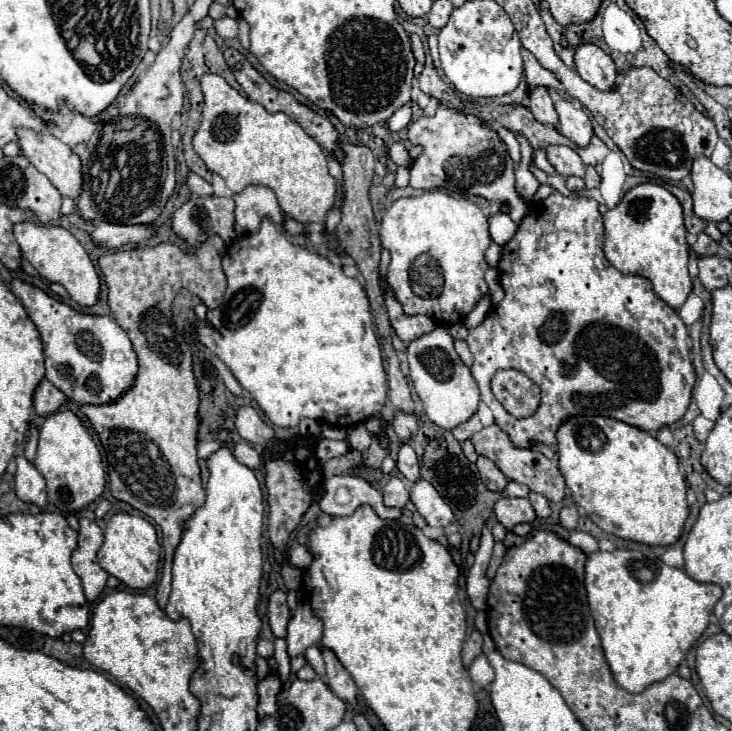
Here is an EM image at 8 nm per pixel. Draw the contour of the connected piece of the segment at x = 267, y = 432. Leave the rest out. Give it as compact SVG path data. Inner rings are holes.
M244 405L236 411L236 431L242 439L246 439L248 443L254 445L266 445L274 441L274 431L260 419L260 415L256 413L254 407Z

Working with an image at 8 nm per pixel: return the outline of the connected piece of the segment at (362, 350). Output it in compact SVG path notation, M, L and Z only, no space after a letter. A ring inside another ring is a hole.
M262 219L258 233L236 239L226 249L222 265L224 265L224 273L228 277L228 287L226 287L226 293L224 293L224 301L218 309L208 311L206 321L196 321L196 323L192 323L192 327L198 331L200 343L204 347L208 347L212 353L216 353L226 363L226 367L232 371L232 375L238 379L238 383L252 395L252 399L260 405L260 409L266 413L266 417L274 425L296 427L300 423L300 419L310 417L310 419L316 419L318 423L330 423L330 425L338 425L338 427L352 427L352 425L360 423L362 419L374 417L382 409L382 405L386 401L386 393L388 393L386 373L384 373L384 365L382 365L382 351L379 339L376 339L376 333L372 329L372 315L370 315L368 297L366 297L362 285L356 279L346 277L340 267L332 265L320 253L312 253L302 245L294 245L292 239L286 233L282 233L282 231L278 233L276 225L270 219Z

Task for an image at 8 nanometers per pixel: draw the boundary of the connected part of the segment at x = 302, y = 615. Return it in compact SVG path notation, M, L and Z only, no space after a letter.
M306 599L300 601L288 623L286 643L288 643L290 657L304 653L312 645L320 645L322 631L324 631L322 619L318 619L318 615L314 615L314 609L310 607L310 603Z

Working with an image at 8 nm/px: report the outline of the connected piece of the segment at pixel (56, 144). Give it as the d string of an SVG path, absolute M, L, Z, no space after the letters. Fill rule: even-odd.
M18 129L18 145L20 153L40 173L44 173L62 195L72 199L80 195L80 157L74 155L68 145L54 135L36 133L30 129Z

